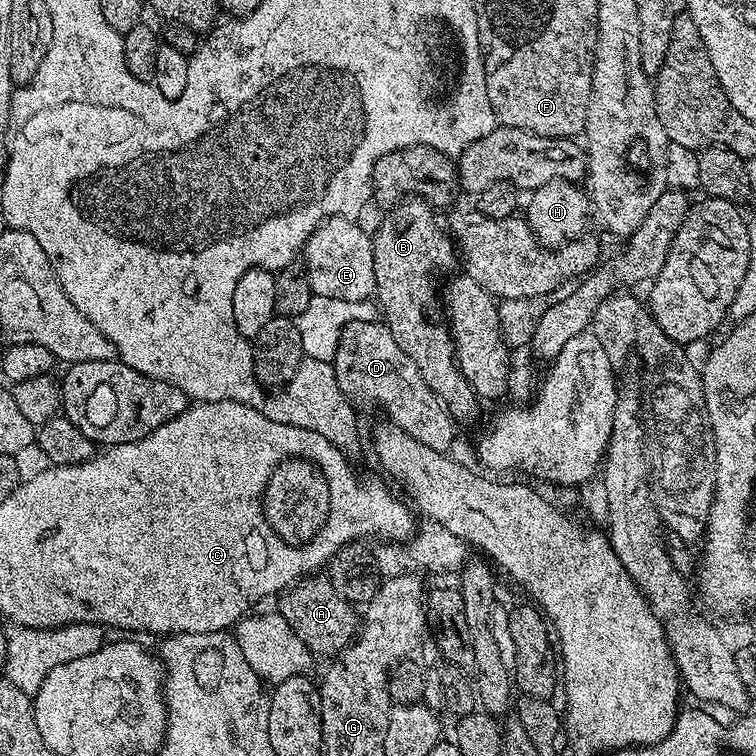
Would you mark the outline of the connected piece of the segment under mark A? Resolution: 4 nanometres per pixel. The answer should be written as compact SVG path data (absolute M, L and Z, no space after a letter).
M308 574L296 581L291 588L279 593L278 610L288 625L302 638L313 657L335 658L355 641L358 635L358 612L349 600L342 598L338 590L324 574Z

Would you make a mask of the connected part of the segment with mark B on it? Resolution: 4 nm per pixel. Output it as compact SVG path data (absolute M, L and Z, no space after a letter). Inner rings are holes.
M404 198L387 209L384 221L371 233L372 249L374 250L374 282L375 299L380 299L380 308L384 311L383 323L388 325L390 334L394 334L394 342L402 346L406 358L418 366L418 374L426 378L426 386L434 390L452 415L453 421L472 420L476 416L478 397L473 392L470 382L460 372L456 364L456 347L452 341L452 329L448 327L445 309L438 299L436 276L443 272L452 274L458 268L458 249L449 233L436 221L437 209L427 204L422 198Z

